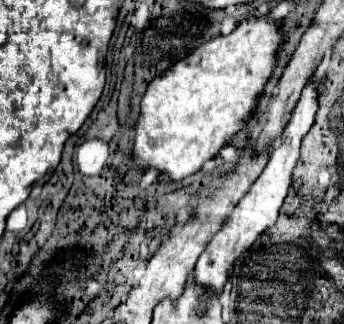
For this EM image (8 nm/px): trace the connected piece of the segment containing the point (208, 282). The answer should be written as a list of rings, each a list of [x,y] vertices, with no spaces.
[[[312,75],[310,81],[306,83],[294,111],[292,117],[288,121],[288,125],[284,127],[284,133],[278,141],[278,145],[274,145],[272,153],[270,153],[270,161],[264,167],[264,171],[260,173],[260,177],[254,181],[254,185],[248,189],[248,193],[238,201],[238,205],[234,207],[234,211],[226,217],[222,229],[210,239],[210,243],[206,245],[204,253],[198,257],[196,269],[194,269],[194,277],[198,279],[198,283],[208,291],[208,293],[216,293],[220,295],[224,283],[228,281],[228,271],[234,267],[236,259],[250,249],[250,245],[262,235],[262,231],[266,231],[268,227],[272,227],[278,219],[278,211],[286,199],[286,193],[292,185],[292,171],[296,167],[298,161],[298,153],[300,153],[300,143],[302,137],[310,131],[312,123],[314,123],[314,115],[318,111],[318,89],[316,89],[316,77]]]

